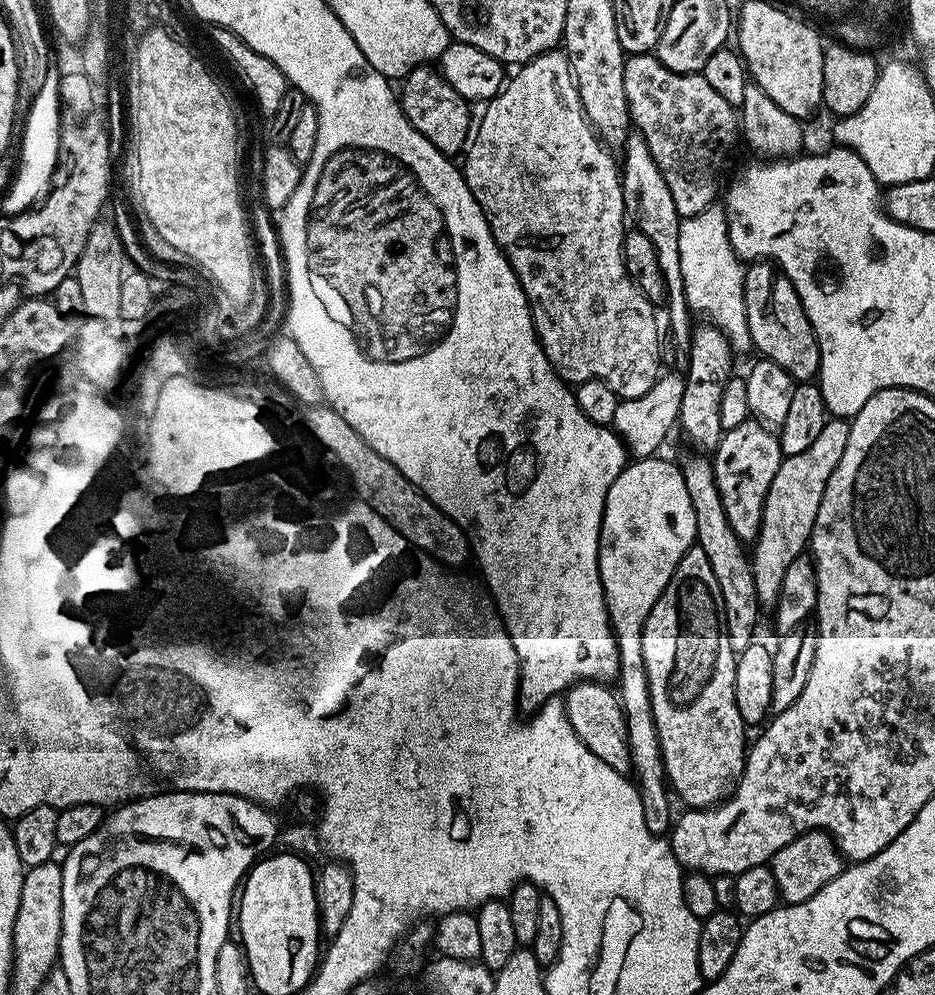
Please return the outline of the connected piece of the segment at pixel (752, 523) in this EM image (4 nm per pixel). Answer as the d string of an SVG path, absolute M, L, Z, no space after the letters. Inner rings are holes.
M755 418L727 429L720 439L714 453L716 485L730 526L734 526L734 534L742 541L755 541L760 532L766 494L770 494L770 482L774 482L774 474L778 474L781 459L779 435Z

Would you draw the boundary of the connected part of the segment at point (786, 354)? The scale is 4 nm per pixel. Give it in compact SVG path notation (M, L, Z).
M760 258L747 265L744 274L746 322L750 326L752 347L763 359L778 362L797 382L812 382L820 371L820 347L810 318L798 298L798 290L784 277L775 263Z

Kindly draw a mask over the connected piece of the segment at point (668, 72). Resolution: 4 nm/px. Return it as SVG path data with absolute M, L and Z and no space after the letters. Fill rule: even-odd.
M646 52L629 55L626 66L626 98L634 128L644 136L654 162L670 188L681 218L697 216L713 207L722 192L720 175L728 164L728 155L741 139L738 112L706 82L702 74L676 72Z

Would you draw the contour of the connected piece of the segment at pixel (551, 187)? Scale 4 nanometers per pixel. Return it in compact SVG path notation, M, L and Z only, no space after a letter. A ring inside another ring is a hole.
M553 50L543 52L538 58L528 61L519 69L516 77L509 79L498 95L483 105L484 117L479 117L474 128L474 135L467 145L468 157L462 163L464 180L470 186L474 198L482 206L486 214L486 222L496 239L504 257L510 262L522 290L526 294L528 304L532 308L532 321L536 327L536 336L540 340L546 358L554 366L554 370L569 385L575 386L587 380L601 380L615 390L621 400L639 400L646 395L650 386L654 386L662 375L660 363L660 341L662 333L656 325L656 312L653 301L644 295L639 284L630 279L624 271L624 233L626 231L626 211L623 200L623 186L621 184L621 169L613 153L605 148L600 137L597 136L588 113L584 110L584 99L576 85L576 78L572 75L572 67L563 51Z

